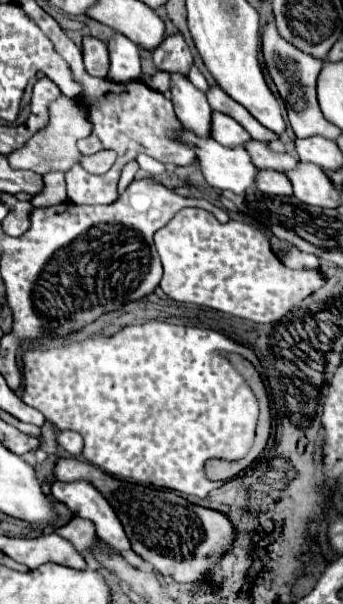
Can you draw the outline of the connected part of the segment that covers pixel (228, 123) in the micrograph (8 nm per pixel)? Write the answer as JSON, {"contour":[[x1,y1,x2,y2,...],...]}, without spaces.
{"contour":[[213,111,211,115,211,137,227,147,243,145,245,141,249,141,249,133,235,119,219,111]]}

